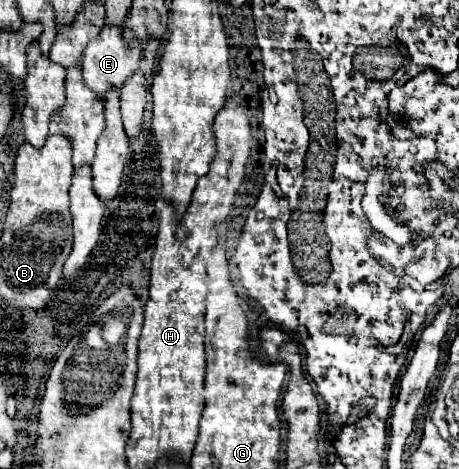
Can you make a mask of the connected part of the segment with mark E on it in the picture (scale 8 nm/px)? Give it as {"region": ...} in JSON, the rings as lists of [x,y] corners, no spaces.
{"region":[[[104,27],[98,35],[98,39],[90,41],[84,59],[82,59],[82,77],[86,85],[100,97],[104,97],[110,89],[122,89],[124,83],[138,71],[140,65],[140,47],[130,47],[122,39],[122,31],[110,31],[110,27]]]}

